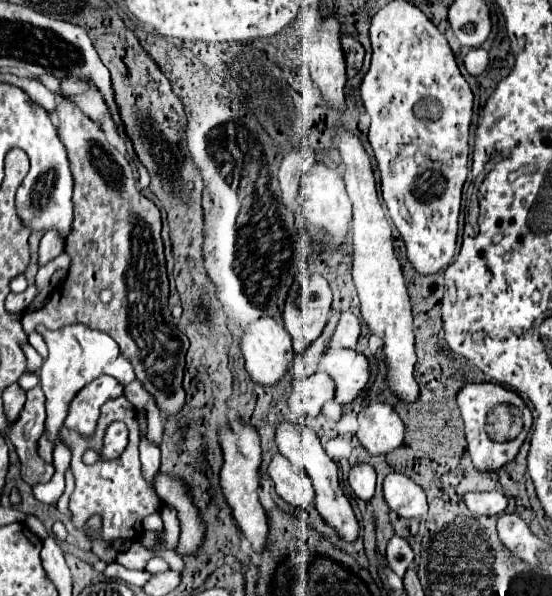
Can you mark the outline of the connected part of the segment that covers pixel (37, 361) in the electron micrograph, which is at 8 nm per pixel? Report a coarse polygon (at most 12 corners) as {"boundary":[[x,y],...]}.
{"boundary":[[27,344],[27,372],[35,374],[43,360]]}

